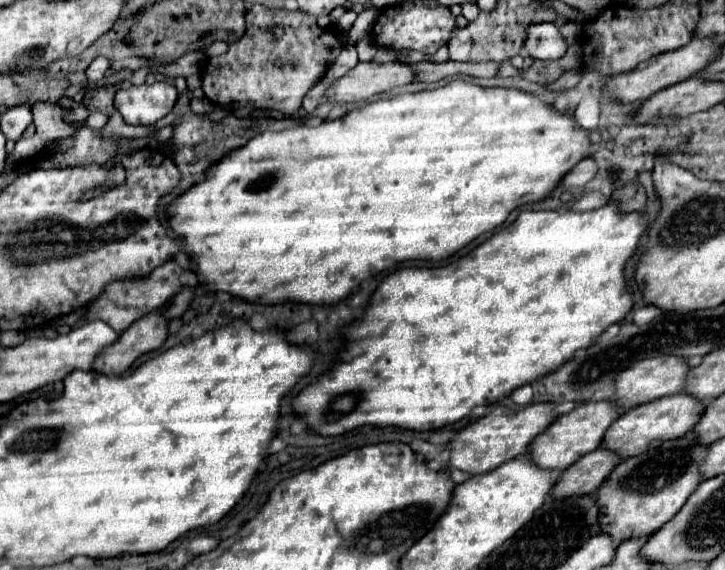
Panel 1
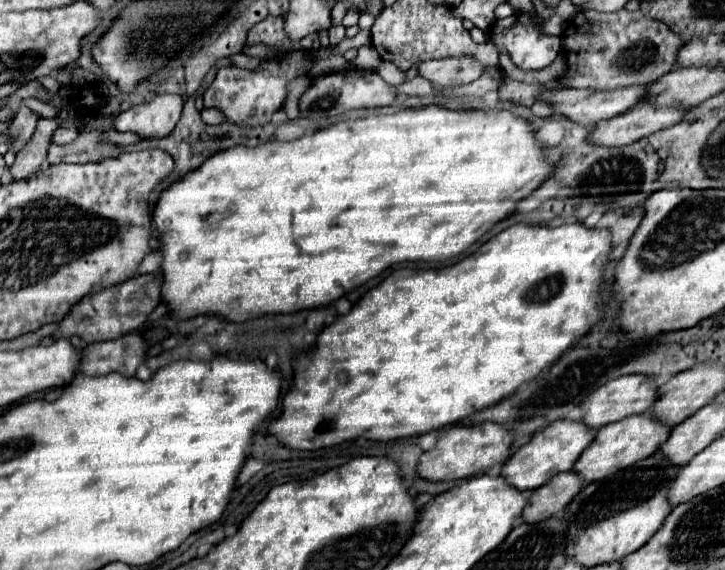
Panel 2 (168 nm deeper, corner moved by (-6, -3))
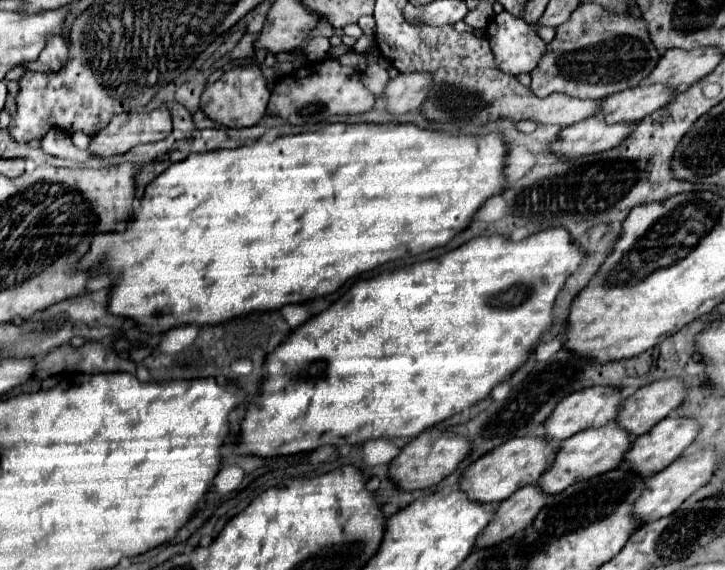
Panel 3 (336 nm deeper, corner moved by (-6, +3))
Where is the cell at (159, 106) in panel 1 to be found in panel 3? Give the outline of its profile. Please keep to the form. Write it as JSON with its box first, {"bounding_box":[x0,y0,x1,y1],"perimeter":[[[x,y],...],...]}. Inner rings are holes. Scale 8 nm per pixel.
{"bounding_box":[89,105,171,157],"perimeter":[[[159,105],[153,111],[141,111],[141,113],[121,113],[115,115],[107,127],[103,127],[91,141],[89,151],[101,155],[101,157],[109,157],[109,155],[119,155],[125,153],[129,149],[133,149],[135,145],[141,143],[155,143],[165,139],[171,133],[171,115],[167,113],[167,105]]]}

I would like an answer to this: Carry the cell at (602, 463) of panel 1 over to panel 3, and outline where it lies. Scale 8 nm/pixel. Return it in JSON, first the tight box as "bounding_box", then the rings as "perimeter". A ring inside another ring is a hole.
{"bounding_box":[477,485,549,547],"perimeter":[[[525,485],[523,489],[515,491],[499,505],[495,517],[491,519],[491,525],[487,525],[487,529],[481,533],[477,547],[495,545],[527,529],[531,521],[535,521],[539,509],[543,509],[547,497],[549,495],[539,485]]]}

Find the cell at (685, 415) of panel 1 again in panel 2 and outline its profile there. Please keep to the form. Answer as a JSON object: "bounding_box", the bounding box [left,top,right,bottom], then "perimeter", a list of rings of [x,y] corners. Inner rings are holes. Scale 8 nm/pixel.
{"bounding_box":[571,413,671,485],"perimeter":[[[647,413],[609,423],[595,433],[595,441],[591,441],[591,445],[581,453],[581,457],[577,459],[577,463],[573,465],[571,471],[577,473],[585,485],[591,481],[599,481],[607,475],[613,475],[615,471],[621,471],[623,467],[629,467],[631,463],[637,463],[639,459],[653,455],[657,451],[657,447],[661,443],[665,443],[669,431],[671,431],[671,427],[655,421]]]}

